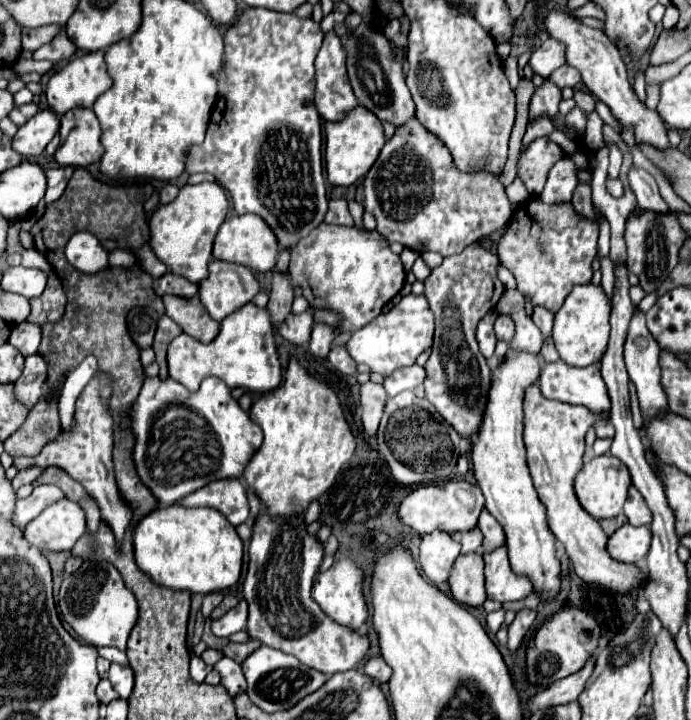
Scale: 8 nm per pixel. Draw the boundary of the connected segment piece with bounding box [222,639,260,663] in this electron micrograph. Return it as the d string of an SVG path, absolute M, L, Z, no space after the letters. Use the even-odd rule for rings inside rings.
M250 639L250 641L246 641L246 643L228 643L222 653L224 653L226 657L234 659L236 663L242 663L242 661L244 661L248 655L252 655L258 647L260 647L260 643Z

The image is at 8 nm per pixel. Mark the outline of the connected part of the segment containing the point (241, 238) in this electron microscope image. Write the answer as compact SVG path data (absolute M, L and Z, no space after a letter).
M234 215L228 217L214 241L214 251L212 257L218 261L228 261L228 263L238 263L246 265L254 271L266 273L276 265L276 255L278 255L278 243L274 243L274 233L258 215Z

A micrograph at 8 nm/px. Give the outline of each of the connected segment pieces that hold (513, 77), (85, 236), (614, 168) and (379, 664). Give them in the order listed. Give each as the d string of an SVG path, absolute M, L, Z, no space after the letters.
M510 55L510 57L504 61L504 71L506 71L506 77L508 77L508 81L510 81L510 87L516 89L518 83L520 83L520 75L518 75L518 67L516 67L516 57Z
M76 233L66 249L66 259L82 273L96 273L108 267L108 251L100 245L100 241L90 233Z
M607 145L606 147L609 150L608 176L613 179L618 179L623 161L623 153L617 145Z
M374 655L374 657L370 657L370 659L366 661L364 673L366 673L370 679L378 681L378 683L386 683L386 681L390 679L390 675L392 675L392 667L390 667L380 655Z

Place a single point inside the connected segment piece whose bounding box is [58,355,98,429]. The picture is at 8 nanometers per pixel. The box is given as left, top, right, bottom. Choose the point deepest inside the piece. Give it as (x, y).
(78, 377)

